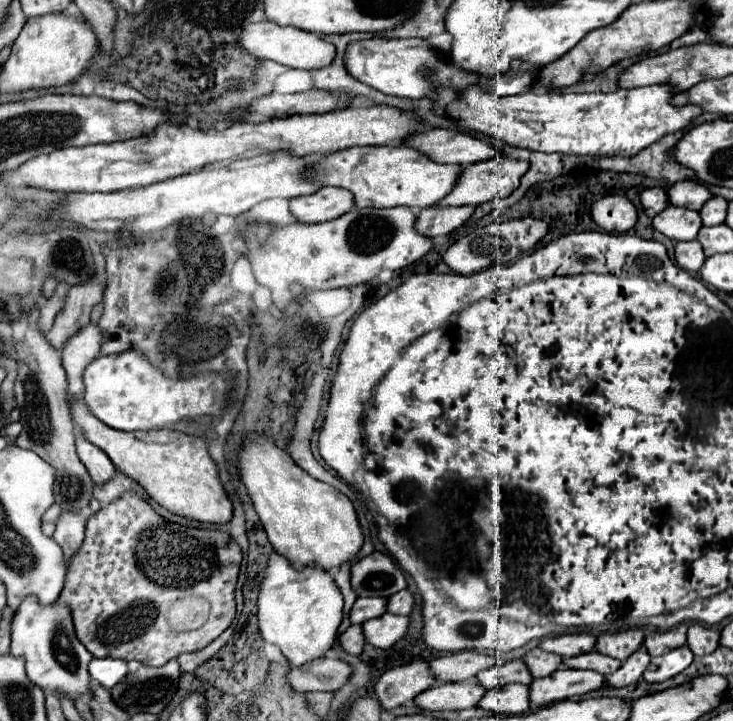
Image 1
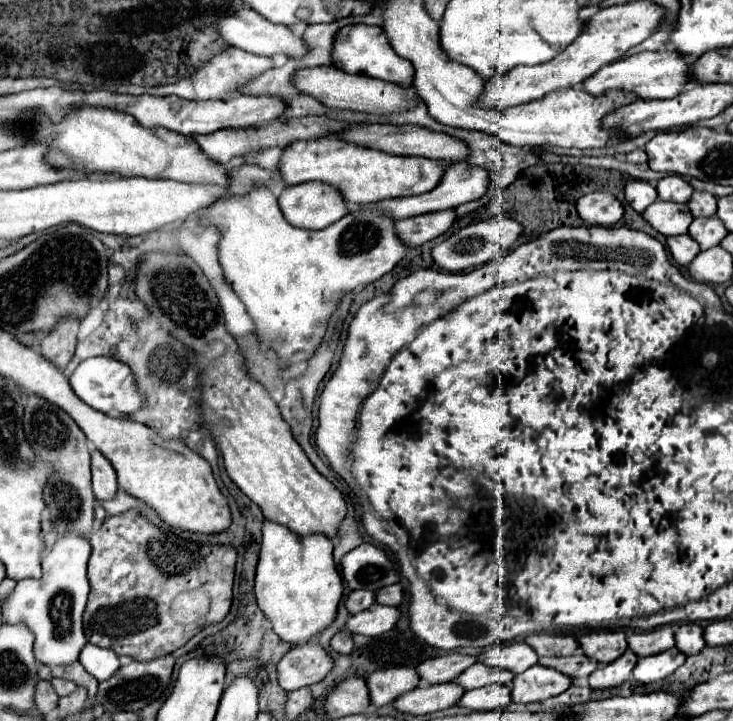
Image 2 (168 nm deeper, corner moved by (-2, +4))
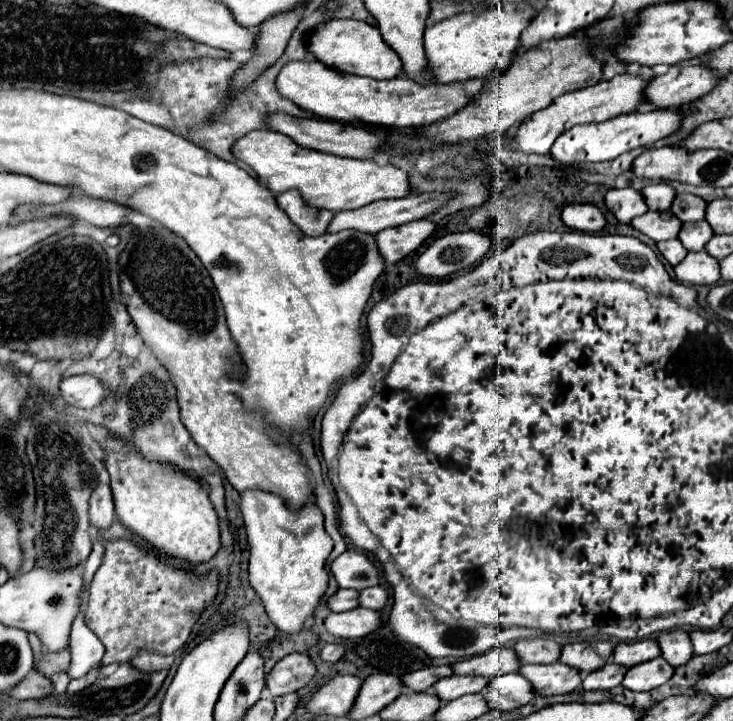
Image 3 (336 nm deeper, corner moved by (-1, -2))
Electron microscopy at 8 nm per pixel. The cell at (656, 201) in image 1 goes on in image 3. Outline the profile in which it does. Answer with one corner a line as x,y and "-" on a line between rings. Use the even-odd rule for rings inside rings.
632,187
608,189
606,191
606,205
618,217
620,223
630,223
634,217
644,215
648,211
648,205
646,205
642,193

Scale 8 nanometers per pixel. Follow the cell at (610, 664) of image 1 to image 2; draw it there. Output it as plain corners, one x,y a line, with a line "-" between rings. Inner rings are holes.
579,651
569,657
541,657
539,663
567,675
573,683
585,681
589,677
589,673
593,673
593,669
597,669
597,661
589,661
589,657
585,657

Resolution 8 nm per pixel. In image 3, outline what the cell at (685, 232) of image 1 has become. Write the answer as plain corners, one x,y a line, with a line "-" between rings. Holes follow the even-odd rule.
648,211
640,217
636,217
632,221
632,225
634,225
634,229
648,235
656,243
678,237
678,233
682,229
682,221
676,219
676,215
672,215
672,211

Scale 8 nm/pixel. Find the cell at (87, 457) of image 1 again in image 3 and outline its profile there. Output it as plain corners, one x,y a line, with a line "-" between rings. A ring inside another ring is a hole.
98,483
90,497
90,523
94,529
104,529
114,521
114,499
108,483

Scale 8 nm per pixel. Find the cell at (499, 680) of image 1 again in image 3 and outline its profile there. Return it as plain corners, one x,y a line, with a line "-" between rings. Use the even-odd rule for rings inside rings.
452,675
452,677
446,677
446,679
440,679
432,691
444,701
452,701
452,699
458,699
462,695
468,695
468,693
480,693
486,689
486,683
490,679
484,679
484,677
478,677
478,675

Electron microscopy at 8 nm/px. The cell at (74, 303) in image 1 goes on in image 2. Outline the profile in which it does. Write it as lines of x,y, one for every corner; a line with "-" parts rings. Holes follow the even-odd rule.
65,319
61,321
39,345
41,355
57,365
59,369
65,369
67,363
71,361
75,353
75,343
77,343
77,331
79,331
79,321
77,319

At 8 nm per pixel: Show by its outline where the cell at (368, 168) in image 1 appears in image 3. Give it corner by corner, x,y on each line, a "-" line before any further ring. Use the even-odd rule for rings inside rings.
270,129
244,135
236,141
234,153
238,159
248,163
258,173
258,177
264,177
268,181
268,189
274,195
296,189
302,193
308,205
334,213
358,209
378,199
396,199
414,193
408,191
408,175
404,175
404,171
394,167
392,163
376,165
374,159
344,159
322,151
312,151

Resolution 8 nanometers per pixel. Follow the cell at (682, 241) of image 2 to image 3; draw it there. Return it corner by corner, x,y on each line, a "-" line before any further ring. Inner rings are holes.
680,239
660,241
660,243
658,243
658,249
660,249
662,257
664,257
672,267
678,265
678,263
688,255
688,249
684,249
684,245
680,243

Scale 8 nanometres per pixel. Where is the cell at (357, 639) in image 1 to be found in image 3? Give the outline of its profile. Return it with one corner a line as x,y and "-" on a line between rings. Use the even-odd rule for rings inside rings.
328,643
328,645
322,647
320,657
322,657
324,661
328,661
328,663
336,663
336,661
342,659
344,651
346,651
346,647
344,647
342,643

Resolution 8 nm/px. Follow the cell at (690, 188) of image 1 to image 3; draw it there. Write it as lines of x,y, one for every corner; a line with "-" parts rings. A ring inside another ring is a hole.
668,183
646,185
642,195
652,211
668,211
676,199
676,191

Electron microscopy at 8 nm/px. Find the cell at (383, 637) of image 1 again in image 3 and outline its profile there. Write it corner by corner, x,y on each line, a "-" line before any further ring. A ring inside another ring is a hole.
362,607
344,613
330,613
324,621
326,631
342,639
366,637
378,631
380,625
382,625
382,613
372,609
362,609

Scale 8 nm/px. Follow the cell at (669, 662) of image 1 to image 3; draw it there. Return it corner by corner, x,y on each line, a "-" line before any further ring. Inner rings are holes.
656,657
648,663
638,663
636,667
630,667
622,685
632,691
652,691
664,685
672,677
672,671
674,667
664,657

